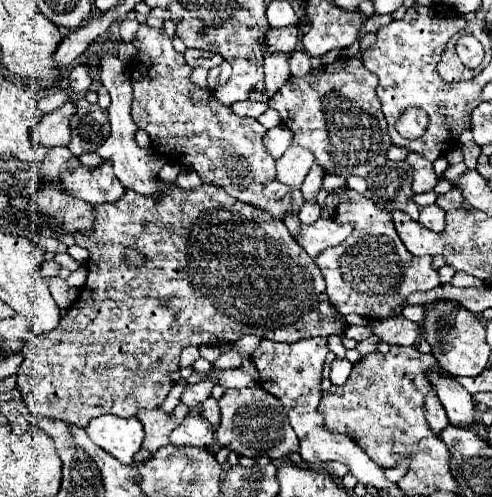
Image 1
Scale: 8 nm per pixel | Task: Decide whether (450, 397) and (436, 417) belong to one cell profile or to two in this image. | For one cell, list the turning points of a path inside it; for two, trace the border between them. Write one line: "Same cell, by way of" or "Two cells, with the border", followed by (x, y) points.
Two cells, with the border (434, 392), (437, 394), (437, 397), (441, 400), (441, 403), (443, 404), (445, 411), (447, 412), (447, 417), (450, 424)

